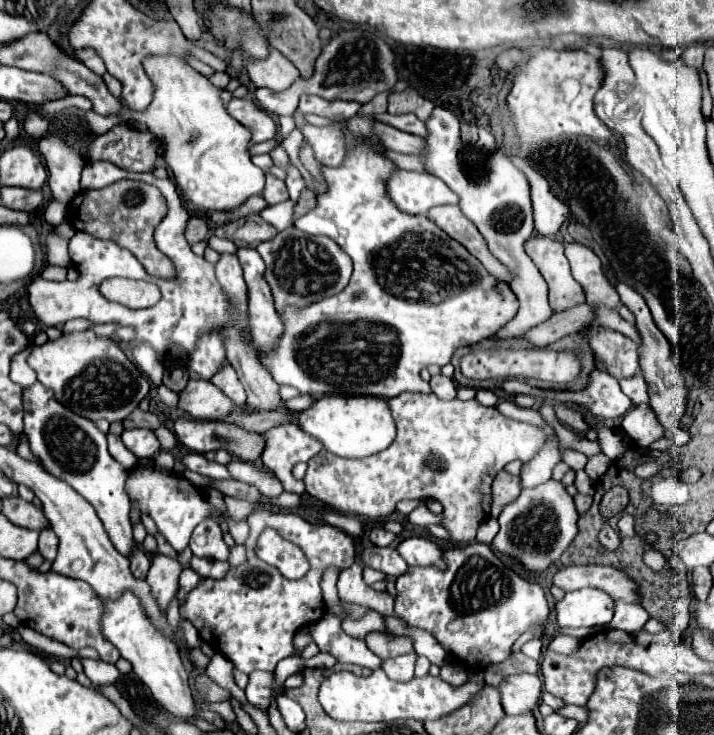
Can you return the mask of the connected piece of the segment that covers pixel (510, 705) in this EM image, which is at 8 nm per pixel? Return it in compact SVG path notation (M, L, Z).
M516 674L498 686L506 716L520 716L534 710L542 694L542 680L536 674Z

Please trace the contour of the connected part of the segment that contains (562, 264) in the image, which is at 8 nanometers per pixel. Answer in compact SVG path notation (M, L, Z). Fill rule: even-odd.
M536 236L526 242L526 252L544 274L549 288L549 303L554 313L584 302L584 291L570 274L570 265L564 256L562 242Z

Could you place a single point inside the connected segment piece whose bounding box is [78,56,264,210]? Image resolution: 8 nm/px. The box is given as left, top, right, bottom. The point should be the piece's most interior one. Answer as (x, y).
(207, 151)

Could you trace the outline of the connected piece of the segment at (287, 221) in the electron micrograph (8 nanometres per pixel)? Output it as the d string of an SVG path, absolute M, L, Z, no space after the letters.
M288 200L284 204L276 204L276 206L268 206L260 212L260 216L272 224L278 232L288 228L288 226L294 226L294 218L292 218L292 208L294 208L294 202Z

